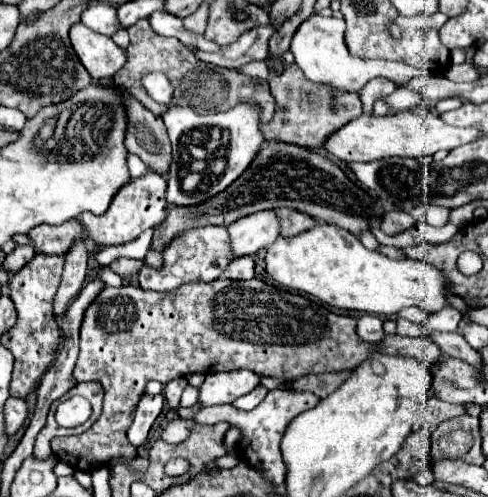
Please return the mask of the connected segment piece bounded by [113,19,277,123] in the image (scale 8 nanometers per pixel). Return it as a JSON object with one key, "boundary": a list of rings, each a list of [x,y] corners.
{"boundary":[[[147,19],[137,21],[127,31],[131,35],[131,43],[127,47],[127,63],[121,67],[121,71],[117,71],[113,81],[117,85],[127,87],[133,93],[133,97],[139,99],[151,113],[163,115],[167,111],[167,107],[149,97],[141,79],[149,73],[161,71],[167,75],[167,79],[173,85],[171,103],[175,103],[175,105],[185,105],[185,107],[191,107],[193,111],[199,111],[199,113],[219,113],[219,111],[229,111],[239,101],[251,101],[251,103],[261,105],[261,123],[269,123],[273,119],[277,103],[275,103],[275,97],[271,95],[271,91],[267,89],[267,85],[255,85],[253,77],[247,77],[235,69],[225,69],[225,67],[217,67],[213,63],[199,61],[193,55],[193,51],[187,45],[183,45],[179,39],[157,35],[151,29]]]}

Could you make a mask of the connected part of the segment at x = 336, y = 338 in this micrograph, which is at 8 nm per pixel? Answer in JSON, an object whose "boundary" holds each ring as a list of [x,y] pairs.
{"boundary":[[[215,279],[211,283],[195,281],[185,283],[175,291],[157,293],[145,291],[135,285],[123,287],[107,287],[101,291],[97,301],[91,303],[89,311],[85,311],[85,323],[81,325],[81,351],[75,365],[75,381],[99,381],[103,385],[104,399],[101,417],[93,423],[93,427],[77,437],[53,439],[53,455],[79,471],[93,471],[95,467],[107,465],[115,457],[135,457],[137,449],[127,441],[127,429],[133,421],[135,407],[143,395],[145,383],[155,379],[159,383],[169,383],[177,377],[187,377],[191,373],[217,373],[217,371],[233,371],[233,369],[249,369],[257,375],[295,379],[299,375],[309,373],[327,373],[327,371],[343,371],[353,369],[361,361],[365,361],[375,349],[385,355],[401,355],[401,357],[417,357],[425,365],[433,365],[441,359],[439,347],[425,337],[401,337],[401,335],[385,335],[377,347],[373,343],[363,341],[355,331],[355,317],[337,315],[327,307],[297,295],[267,285],[259,279],[249,281],[231,281],[231,279]]]}

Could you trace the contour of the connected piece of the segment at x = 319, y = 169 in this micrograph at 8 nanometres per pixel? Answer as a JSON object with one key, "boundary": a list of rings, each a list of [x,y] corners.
{"boundary":[[[267,141],[267,145],[255,155],[253,163],[243,171],[243,175],[235,179],[225,191],[191,207],[171,205],[165,221],[153,229],[151,249],[161,253],[179,233],[185,233],[189,229],[207,225],[229,227],[241,217],[279,207],[293,207],[305,211],[307,215],[313,215],[319,223],[333,223],[351,231],[357,237],[363,231],[369,231],[379,225],[379,221],[387,213],[387,209],[375,197],[355,185],[329,157],[295,143]]]}

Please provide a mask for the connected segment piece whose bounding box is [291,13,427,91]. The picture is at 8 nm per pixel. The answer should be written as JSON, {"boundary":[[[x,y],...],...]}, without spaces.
{"boundary":[[[313,13],[309,19],[305,19],[299,29],[295,31],[291,39],[291,53],[295,55],[295,63],[303,69],[305,77],[311,81],[319,83],[329,83],[339,91],[359,91],[365,87],[367,81],[373,77],[387,77],[391,81],[411,81],[415,75],[427,75],[421,69],[409,67],[405,63],[395,63],[395,61],[365,61],[353,57],[343,41],[345,33],[345,21],[335,19],[335,17],[321,17]]]}

